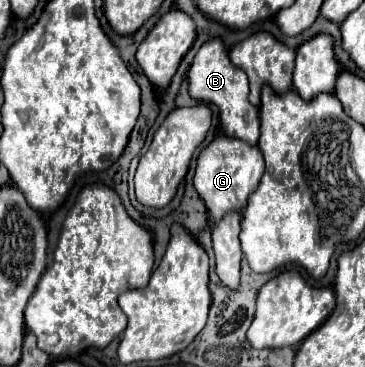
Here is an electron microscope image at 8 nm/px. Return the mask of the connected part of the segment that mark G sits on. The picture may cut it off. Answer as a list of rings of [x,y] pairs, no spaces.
[[[219,134],[207,148],[201,150],[197,158],[197,170],[195,170],[195,190],[199,198],[205,202],[211,222],[221,220],[225,212],[243,212],[247,198],[251,192],[257,190],[257,184],[263,176],[263,156],[257,146],[249,146],[241,140],[229,138]]]

